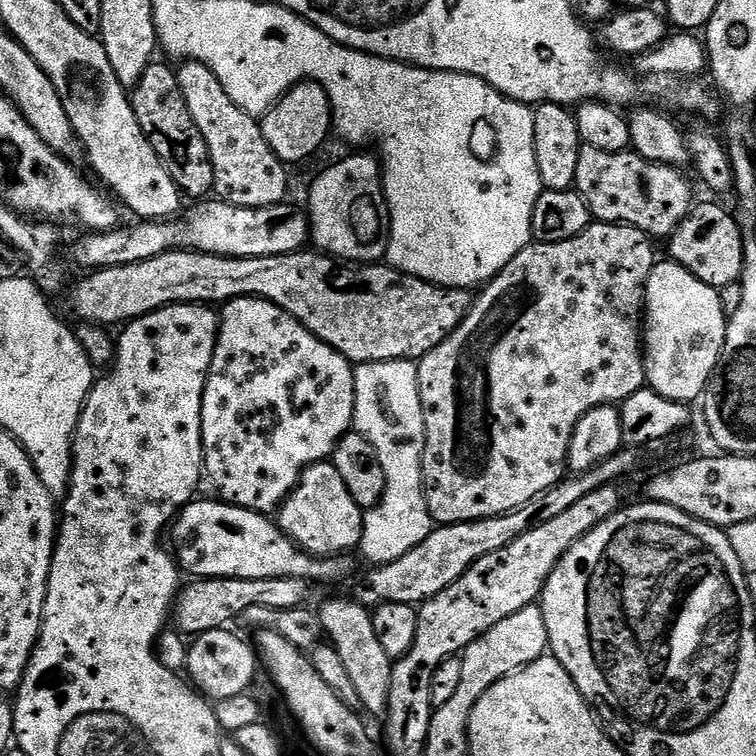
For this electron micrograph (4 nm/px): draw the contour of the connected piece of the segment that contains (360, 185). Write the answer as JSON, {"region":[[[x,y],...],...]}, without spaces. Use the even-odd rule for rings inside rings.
{"region":[[[348,156],[330,165],[313,182],[306,205],[311,220],[311,243],[316,243],[321,253],[356,266],[375,264],[388,254],[388,200],[384,196],[381,161],[372,156]]]}

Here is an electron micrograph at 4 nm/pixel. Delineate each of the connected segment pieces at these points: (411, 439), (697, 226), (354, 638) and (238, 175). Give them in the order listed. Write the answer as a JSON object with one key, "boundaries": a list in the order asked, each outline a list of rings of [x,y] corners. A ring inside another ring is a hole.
{"boundaries":[[[[387,360],[386,362],[370,362],[358,364],[354,368],[354,418],[352,419],[354,430],[378,454],[378,462],[382,462],[382,470],[386,474],[386,490],[384,499],[373,508],[364,512],[364,529],[358,549],[369,560],[369,565],[379,566],[389,564],[427,538],[434,527],[434,521],[426,506],[424,497],[424,411],[422,410],[422,398],[420,397],[420,379],[418,367],[411,360]]],[[[697,203],[667,241],[667,255],[694,274],[706,286],[725,288],[740,282],[744,266],[742,234],[735,215],[720,204]]],[[[355,599],[328,600],[318,608],[323,631],[333,648],[338,650],[338,658],[342,658],[342,666],[350,674],[354,688],[360,698],[362,708],[368,712],[383,713],[392,698],[392,657],[382,650],[382,642],[378,642],[378,634],[374,634],[372,612],[356,603]]],[[[185,60],[176,68],[176,77],[178,78],[178,86],[182,86],[182,98],[186,98],[186,106],[190,106],[190,115],[194,118],[194,122],[198,122],[198,130],[202,130],[202,138],[206,138],[206,146],[210,150],[210,162],[214,166],[214,178],[216,186],[215,195],[226,203],[232,203],[238,207],[250,208],[268,208],[276,205],[283,205],[286,198],[284,195],[288,192],[288,172],[289,169],[276,157],[274,150],[270,150],[270,142],[266,142],[266,138],[260,129],[260,120],[255,116],[251,116],[246,110],[242,110],[238,106],[238,102],[234,102],[234,98],[230,98],[230,94],[226,94],[222,82],[218,82],[218,74],[214,74],[214,70],[210,70],[210,66],[203,64],[201,60]]]]}

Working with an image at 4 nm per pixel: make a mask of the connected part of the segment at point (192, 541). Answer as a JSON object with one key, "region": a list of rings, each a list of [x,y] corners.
{"region":[[[197,498],[187,504],[171,525],[171,536],[176,563],[192,578],[302,578],[316,586],[353,579],[351,555],[311,556],[280,529],[275,519],[219,498]]]}

